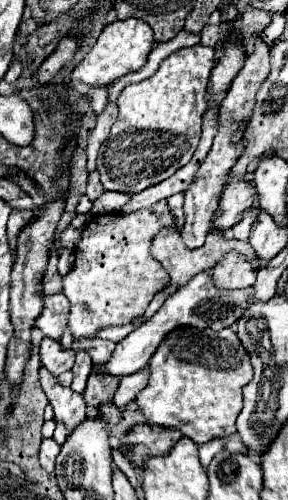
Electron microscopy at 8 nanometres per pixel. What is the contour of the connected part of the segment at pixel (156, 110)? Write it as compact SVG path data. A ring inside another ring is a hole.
M196 44L162 60L152 78L122 90L118 120L98 154L98 172L104 190L138 194L170 178L190 162L200 140L202 116L208 110L206 84L214 64L214 50Z

